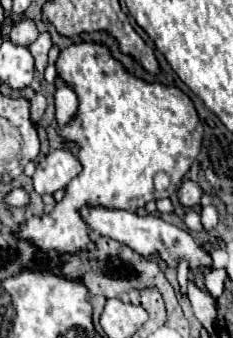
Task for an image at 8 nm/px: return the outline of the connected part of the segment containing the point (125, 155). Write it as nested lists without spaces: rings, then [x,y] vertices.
[[[77,43],[61,51],[57,59],[57,73],[73,85],[79,95],[79,109],[73,123],[61,129],[61,137],[65,143],[75,143],[79,147],[79,161],[83,171],[65,187],[65,197],[53,207],[53,213],[41,217],[29,217],[19,229],[17,237],[33,245],[35,251],[35,265],[49,265],[59,261],[63,255],[71,255],[77,251],[93,249],[91,231],[81,217],[81,207],[107,207],[107,209],[125,209],[137,211],[145,207],[145,203],[155,201],[159,197],[169,195],[169,191],[159,193],[153,187],[153,177],[157,173],[167,173],[171,177],[171,185],[179,185],[187,169],[191,167],[193,159],[199,155],[201,139],[203,139],[203,125],[197,117],[193,101],[175,87],[165,87],[161,83],[145,83],[133,75],[129,75],[121,63],[117,63],[111,53],[93,43]]]

